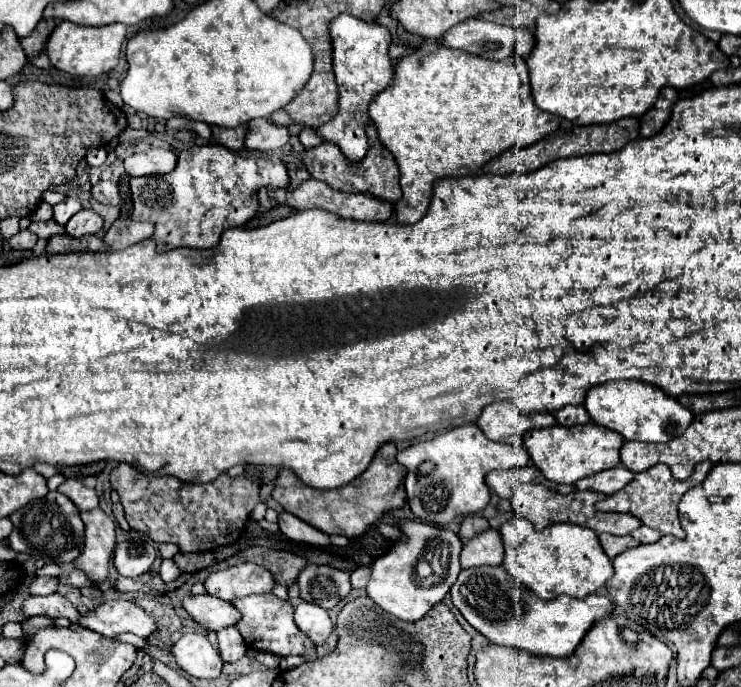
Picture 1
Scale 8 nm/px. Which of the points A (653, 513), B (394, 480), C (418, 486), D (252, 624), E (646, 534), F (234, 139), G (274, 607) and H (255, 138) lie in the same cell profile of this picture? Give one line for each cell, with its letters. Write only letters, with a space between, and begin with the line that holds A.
A
B
C
D G
E
F
H

